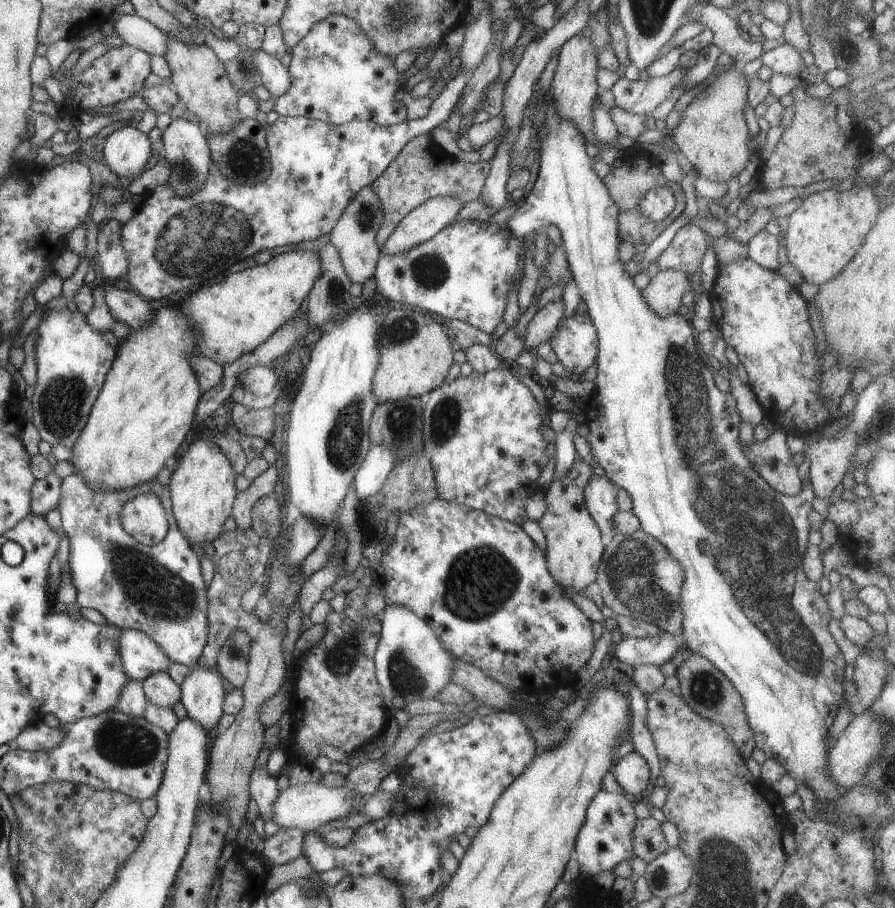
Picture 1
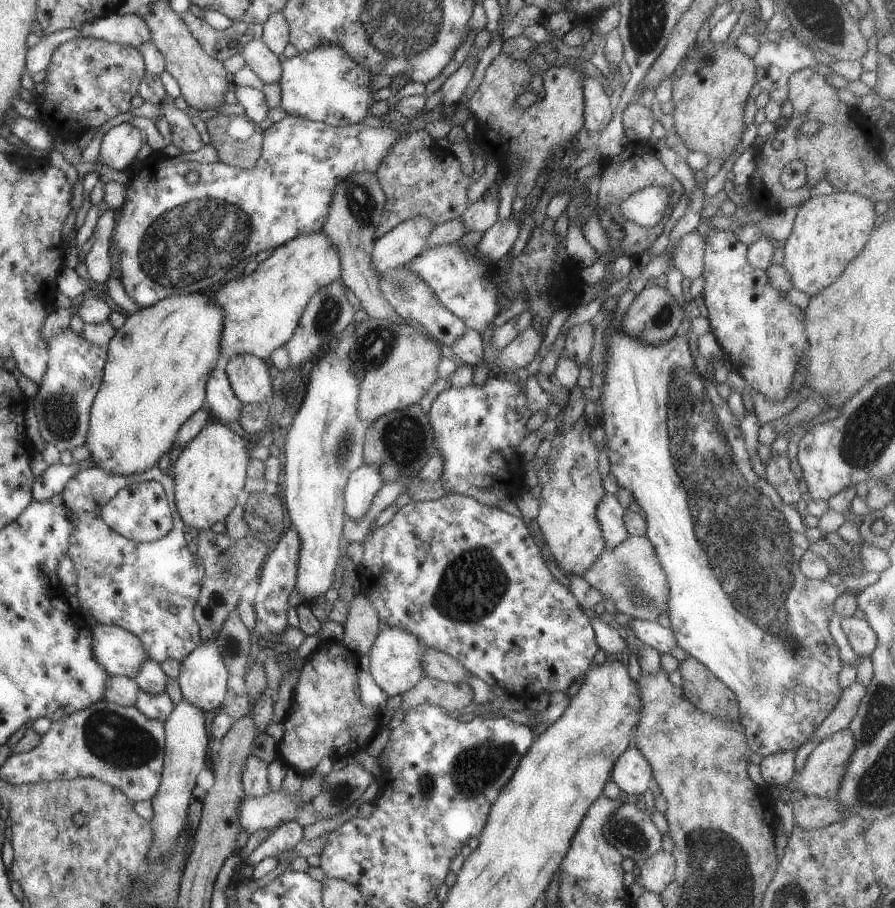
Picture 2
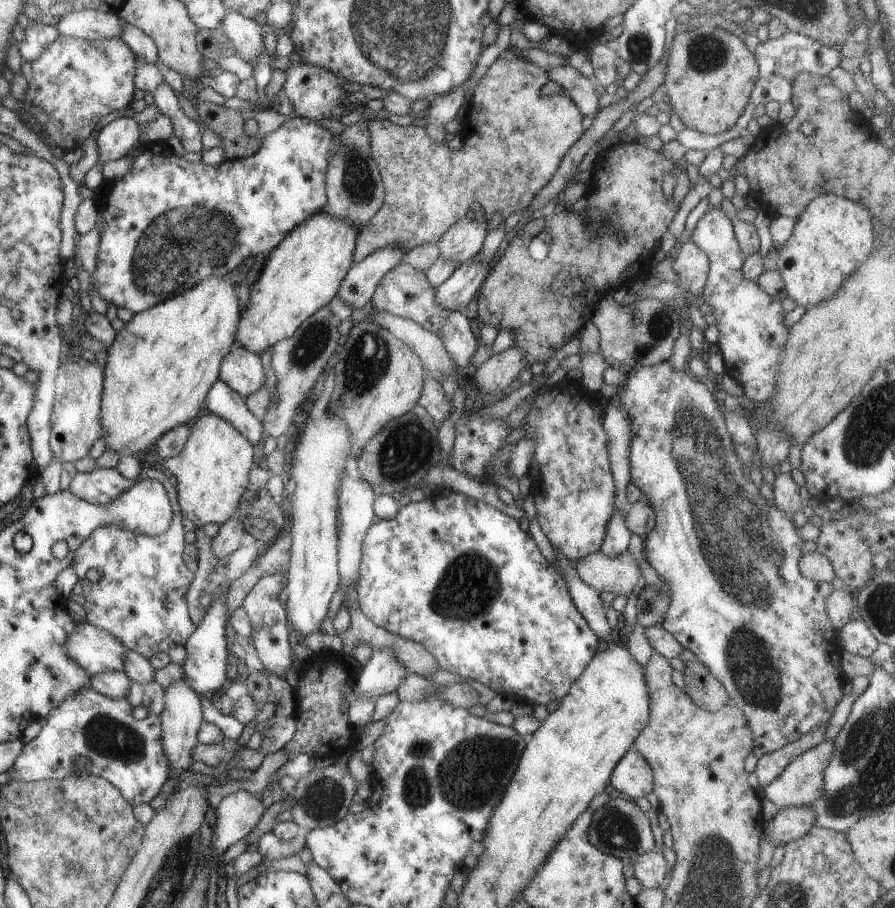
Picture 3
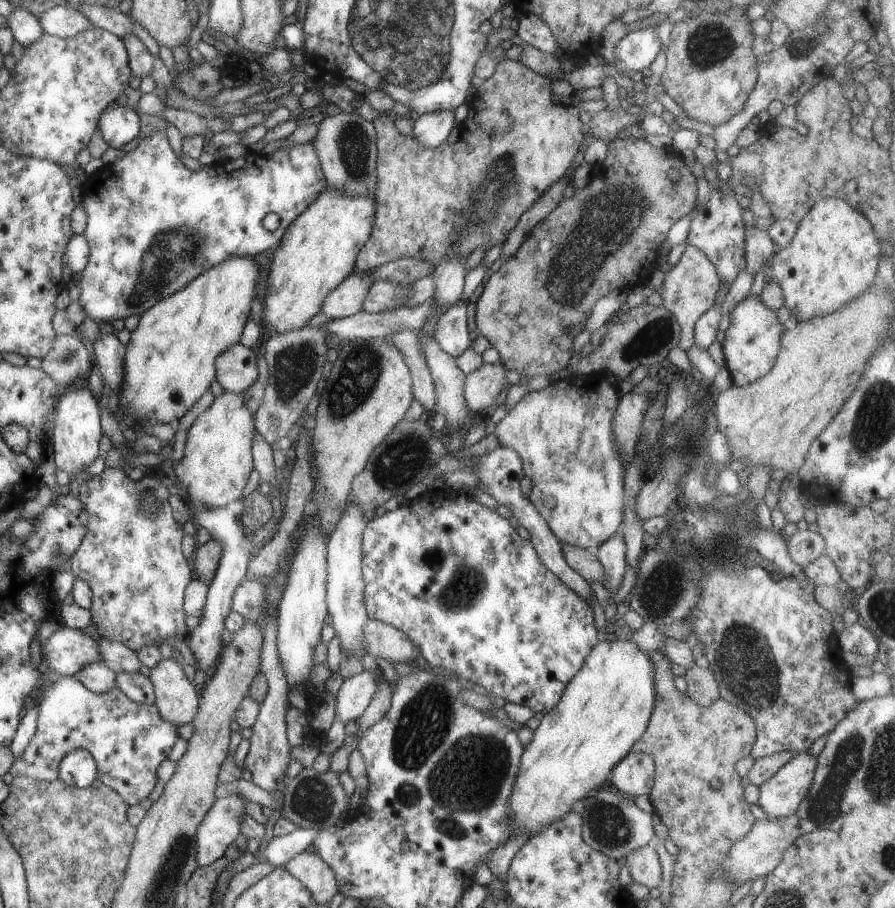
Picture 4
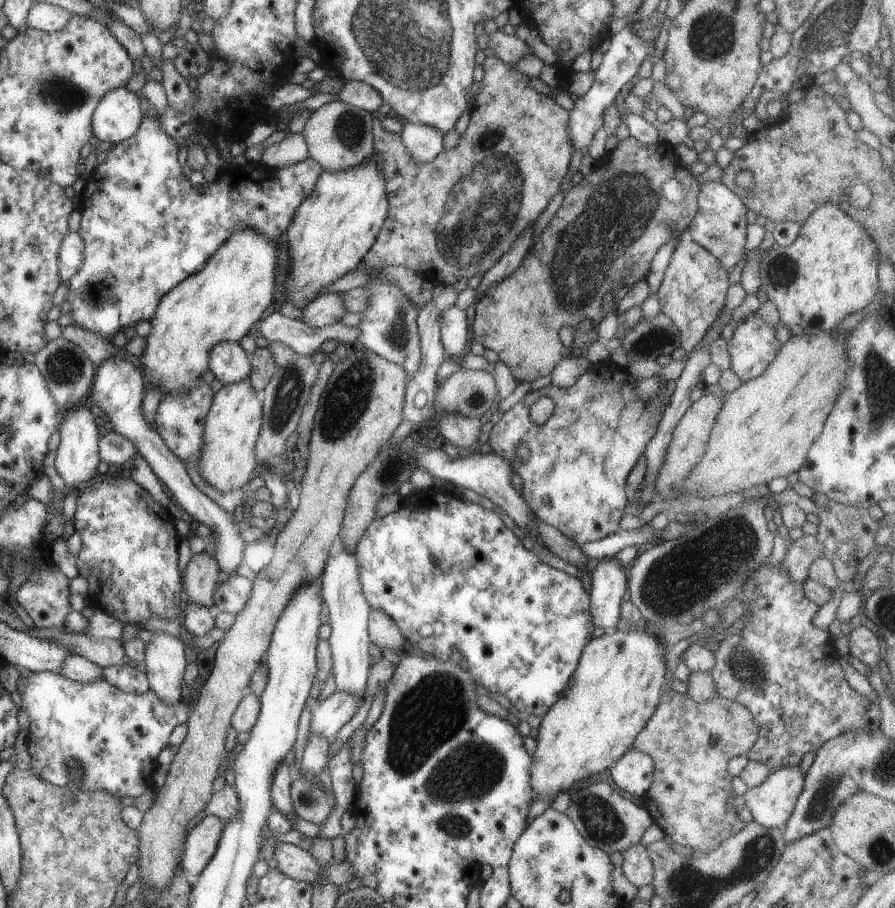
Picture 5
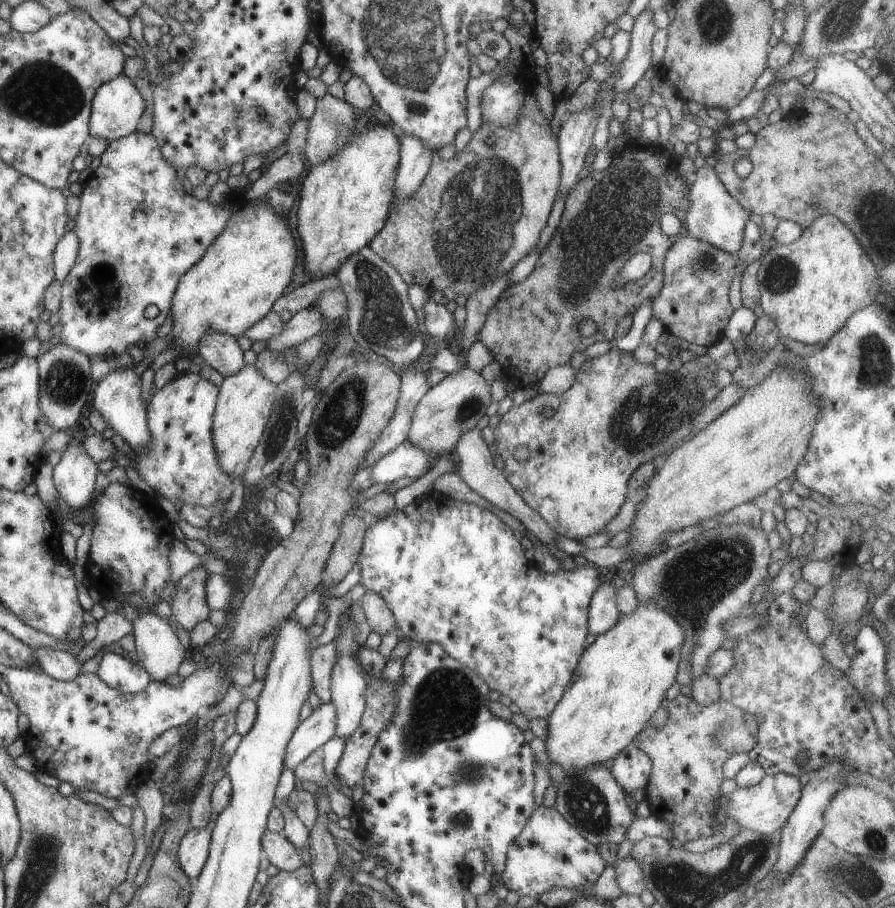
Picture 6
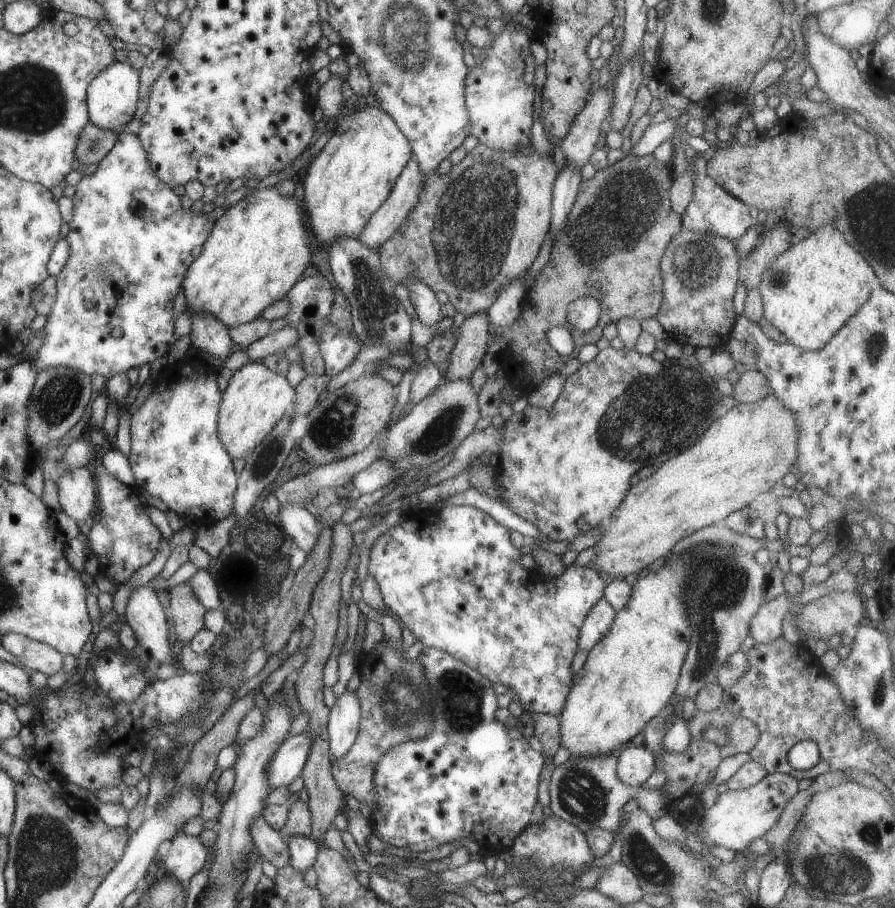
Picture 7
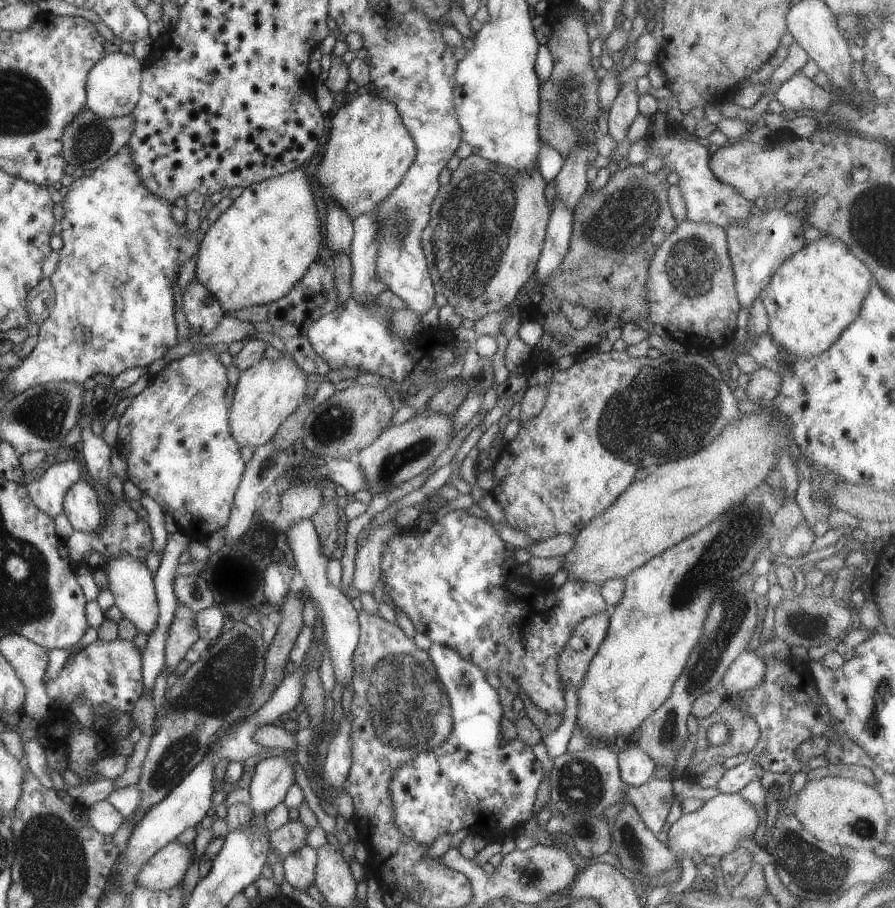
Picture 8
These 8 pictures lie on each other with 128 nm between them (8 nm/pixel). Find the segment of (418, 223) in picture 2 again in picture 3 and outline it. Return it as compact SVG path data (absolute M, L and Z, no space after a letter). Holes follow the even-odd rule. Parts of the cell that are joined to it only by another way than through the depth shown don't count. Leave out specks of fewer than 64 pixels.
M395 246L384 247L371 252L363 261L353 263L336 293L341 303L354 314L364 311L379 280L399 264L406 252Z

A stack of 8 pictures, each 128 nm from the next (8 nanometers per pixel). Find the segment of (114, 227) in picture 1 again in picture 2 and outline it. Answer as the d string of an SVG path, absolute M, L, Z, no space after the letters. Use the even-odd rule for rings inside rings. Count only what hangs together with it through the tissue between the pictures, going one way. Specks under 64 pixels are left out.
M113 209L105 210L98 216L93 232L93 242L87 254L85 254L85 266L87 266L88 278L94 283L104 285L111 272L111 262L109 261L110 232L113 228Z

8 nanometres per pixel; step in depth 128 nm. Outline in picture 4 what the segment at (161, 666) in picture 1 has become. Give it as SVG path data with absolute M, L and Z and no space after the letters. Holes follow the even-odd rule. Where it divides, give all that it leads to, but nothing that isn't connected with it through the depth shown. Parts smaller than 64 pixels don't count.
M60 627L40 644L41 657L47 670L57 675L75 675L83 666L100 662L96 642L96 637L90 638L82 630Z

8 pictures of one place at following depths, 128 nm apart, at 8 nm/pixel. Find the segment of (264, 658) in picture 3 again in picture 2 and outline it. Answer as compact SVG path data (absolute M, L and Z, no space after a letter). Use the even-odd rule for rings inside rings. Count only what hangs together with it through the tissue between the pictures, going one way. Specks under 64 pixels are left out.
M291 525L288 530L274 542L275 547L267 553L266 559L259 571L259 582L252 600L253 612L259 624L273 636L279 636L287 628L287 596L295 588L295 575L297 574L297 556L299 556L299 536Z

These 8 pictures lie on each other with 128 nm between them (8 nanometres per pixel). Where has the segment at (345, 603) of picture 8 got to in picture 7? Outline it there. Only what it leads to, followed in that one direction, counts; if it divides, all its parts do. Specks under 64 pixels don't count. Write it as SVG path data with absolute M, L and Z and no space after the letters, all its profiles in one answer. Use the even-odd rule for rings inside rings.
M299 504L280 506L278 517L285 537L289 536L298 548L309 553L320 531L314 517Z

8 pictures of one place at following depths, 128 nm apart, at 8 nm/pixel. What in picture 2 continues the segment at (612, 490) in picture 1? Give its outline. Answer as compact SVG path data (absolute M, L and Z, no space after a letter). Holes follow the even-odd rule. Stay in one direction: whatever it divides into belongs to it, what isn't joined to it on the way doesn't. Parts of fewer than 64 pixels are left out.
M603 492L601 502L597 504L597 522L603 535L604 545L613 548L619 542L623 542L628 534L623 526L623 512L615 495Z

